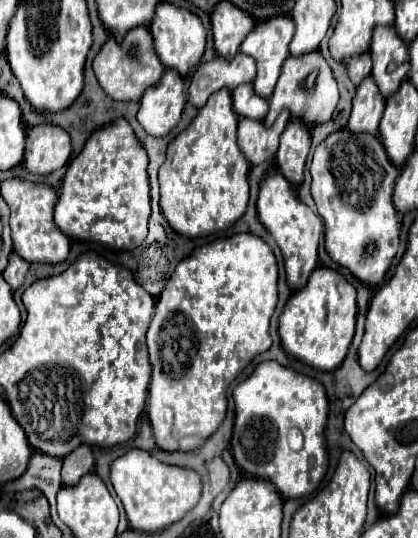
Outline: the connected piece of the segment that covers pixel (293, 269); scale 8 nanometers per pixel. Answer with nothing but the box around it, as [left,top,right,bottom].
[257,172,323,290]

